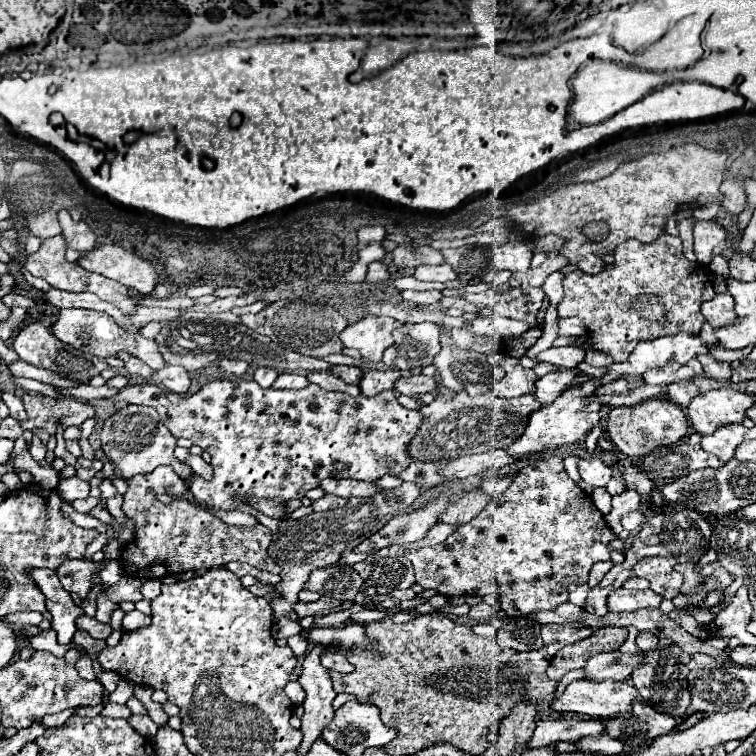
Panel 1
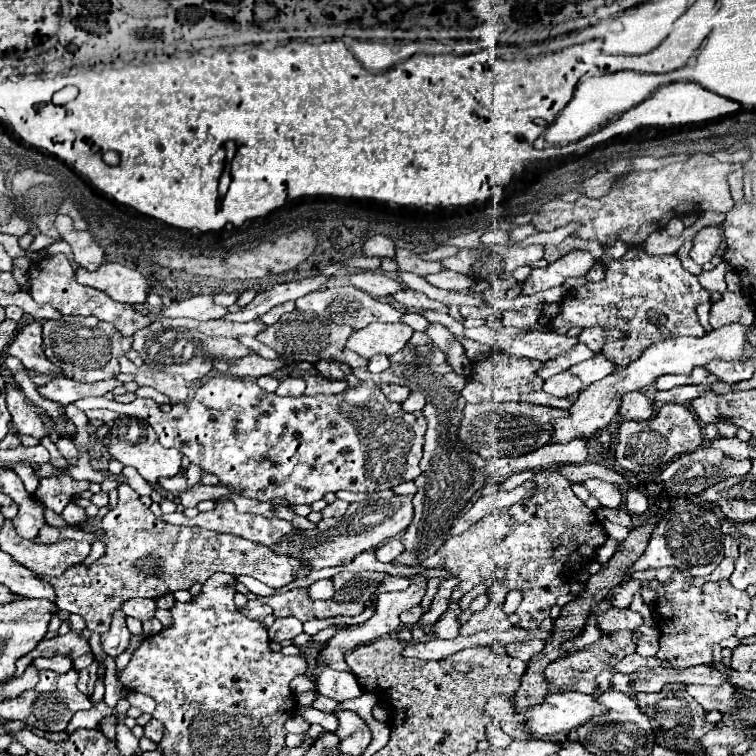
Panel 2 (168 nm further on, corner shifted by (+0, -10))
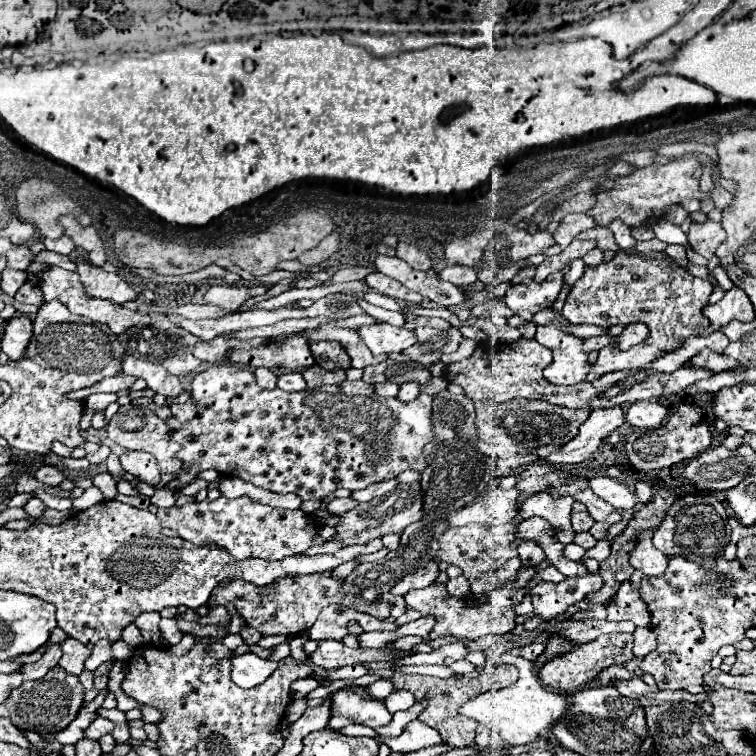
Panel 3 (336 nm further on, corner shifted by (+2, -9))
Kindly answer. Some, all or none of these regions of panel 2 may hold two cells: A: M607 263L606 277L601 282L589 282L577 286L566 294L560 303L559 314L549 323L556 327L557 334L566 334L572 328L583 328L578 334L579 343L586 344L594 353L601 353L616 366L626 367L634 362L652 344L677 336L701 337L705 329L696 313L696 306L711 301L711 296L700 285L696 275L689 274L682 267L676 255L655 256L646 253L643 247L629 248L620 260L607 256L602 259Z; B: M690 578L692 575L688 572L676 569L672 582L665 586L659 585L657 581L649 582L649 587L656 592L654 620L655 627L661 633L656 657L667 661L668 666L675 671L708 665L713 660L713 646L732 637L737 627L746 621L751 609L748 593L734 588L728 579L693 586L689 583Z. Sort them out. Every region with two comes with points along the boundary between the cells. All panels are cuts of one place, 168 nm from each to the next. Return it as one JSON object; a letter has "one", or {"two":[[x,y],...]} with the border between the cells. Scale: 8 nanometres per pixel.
{"A":{"two":[[584,329],[598,326],[617,329],[624,334],[621,338],[609,337],[601,352]]},"B":"one"}

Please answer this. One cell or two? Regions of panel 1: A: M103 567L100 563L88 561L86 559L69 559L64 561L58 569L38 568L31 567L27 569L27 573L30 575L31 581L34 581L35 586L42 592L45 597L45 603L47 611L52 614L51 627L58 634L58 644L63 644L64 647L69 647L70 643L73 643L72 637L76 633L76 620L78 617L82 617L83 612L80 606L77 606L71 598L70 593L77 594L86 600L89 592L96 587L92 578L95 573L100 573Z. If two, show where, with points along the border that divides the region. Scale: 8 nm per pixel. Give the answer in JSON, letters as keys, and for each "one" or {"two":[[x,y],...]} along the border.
{"A":{"two":[[55,569],[61,585],[69,593]]}}

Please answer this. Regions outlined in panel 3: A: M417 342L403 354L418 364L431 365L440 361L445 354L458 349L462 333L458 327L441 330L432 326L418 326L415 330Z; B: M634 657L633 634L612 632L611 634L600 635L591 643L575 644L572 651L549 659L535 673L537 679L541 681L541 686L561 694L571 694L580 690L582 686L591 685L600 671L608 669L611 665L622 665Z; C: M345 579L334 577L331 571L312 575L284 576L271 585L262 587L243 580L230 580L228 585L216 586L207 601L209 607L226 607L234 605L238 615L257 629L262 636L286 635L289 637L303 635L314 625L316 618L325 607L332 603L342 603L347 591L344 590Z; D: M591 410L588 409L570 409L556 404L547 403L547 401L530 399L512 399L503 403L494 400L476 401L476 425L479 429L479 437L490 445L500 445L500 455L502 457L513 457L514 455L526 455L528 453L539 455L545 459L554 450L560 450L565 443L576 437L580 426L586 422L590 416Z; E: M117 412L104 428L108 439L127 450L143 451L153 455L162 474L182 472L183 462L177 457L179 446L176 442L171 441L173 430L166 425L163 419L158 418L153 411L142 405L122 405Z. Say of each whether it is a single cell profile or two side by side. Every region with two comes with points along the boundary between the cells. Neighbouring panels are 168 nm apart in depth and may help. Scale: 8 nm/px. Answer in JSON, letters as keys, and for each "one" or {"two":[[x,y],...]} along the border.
{"A":"one","B":"one","C":"one","D":"one","E":"one"}

